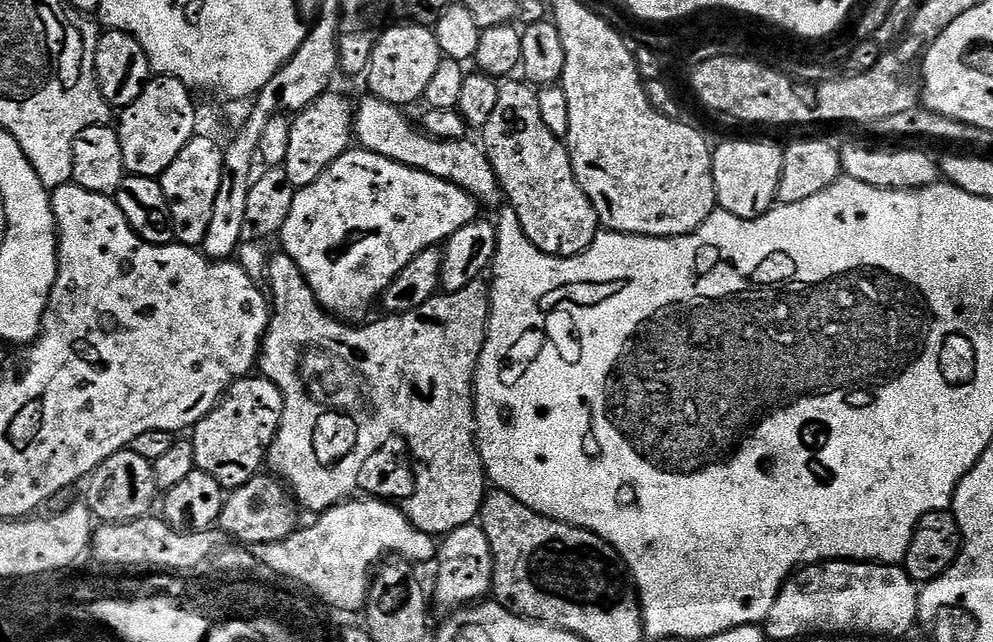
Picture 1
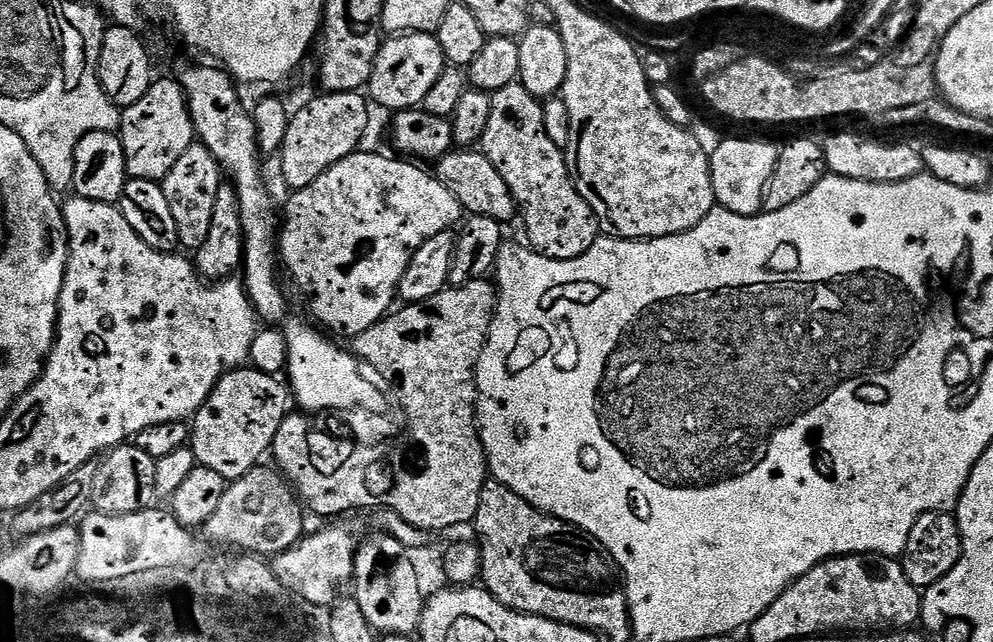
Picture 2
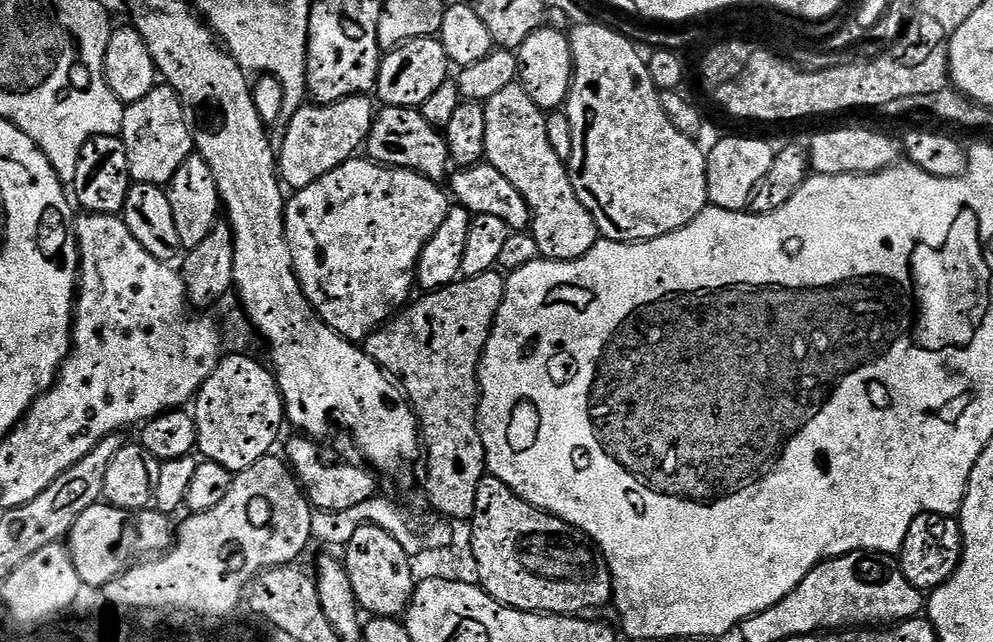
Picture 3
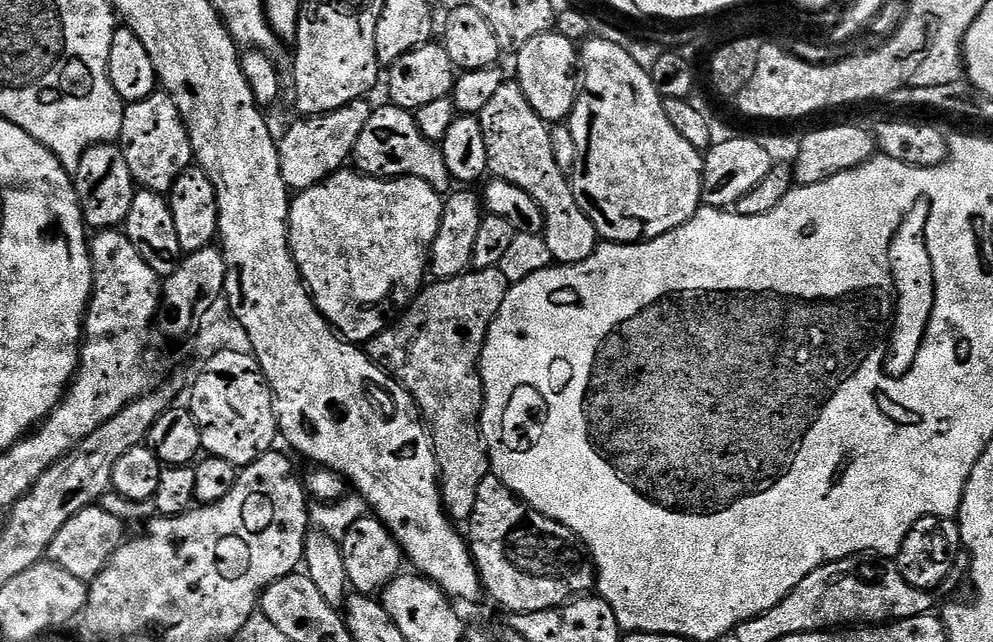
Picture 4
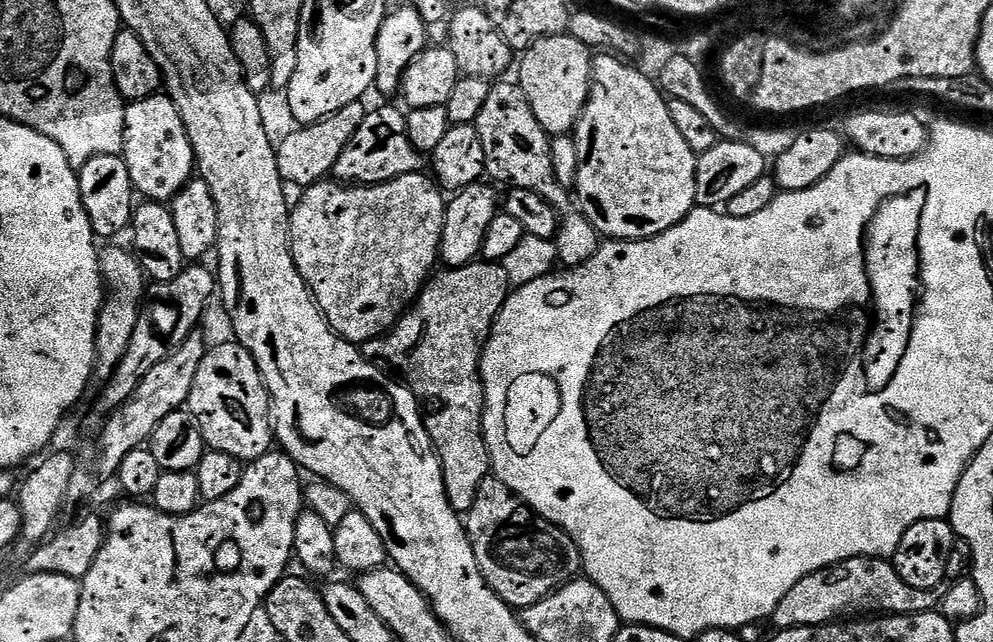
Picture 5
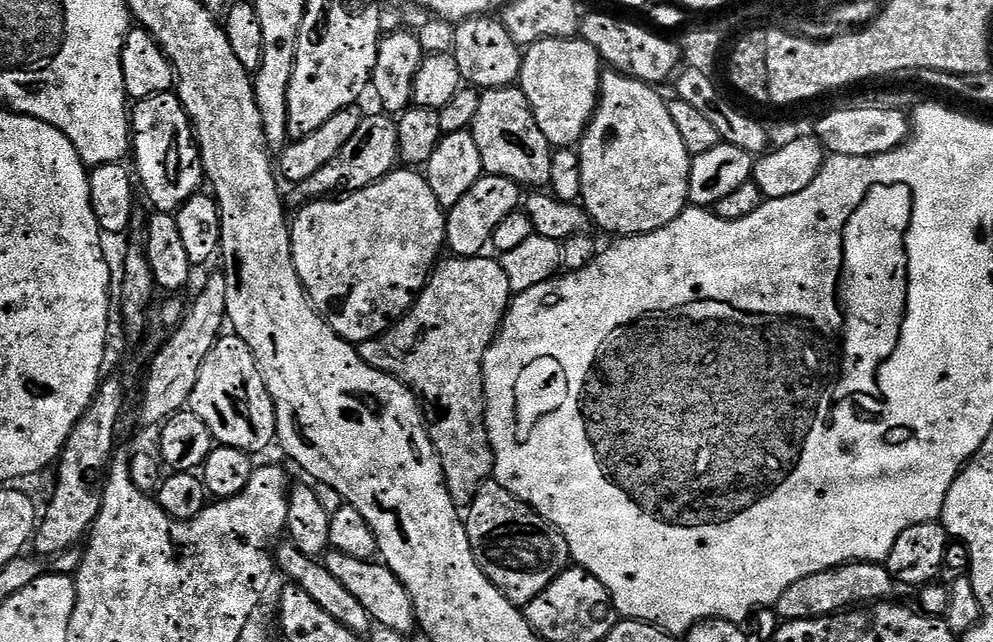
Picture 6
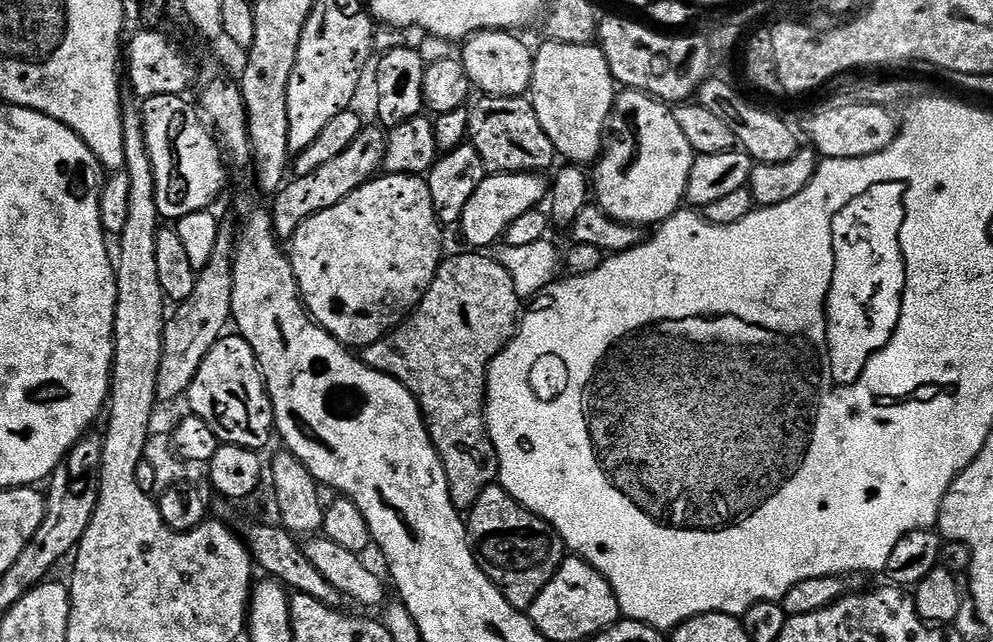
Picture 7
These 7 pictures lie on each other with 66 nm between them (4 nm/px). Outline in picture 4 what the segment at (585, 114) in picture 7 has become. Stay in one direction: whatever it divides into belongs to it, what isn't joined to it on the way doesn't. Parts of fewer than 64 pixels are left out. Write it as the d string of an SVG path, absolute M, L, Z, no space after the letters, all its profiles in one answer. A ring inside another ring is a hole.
M555 30L542 34L538 38L530 38L526 46L515 53L516 76L522 94L526 94L526 102L534 106L534 110L549 125L555 126L567 121L572 115L572 107L576 105L576 97L580 91L582 69L577 41L562 38Z

